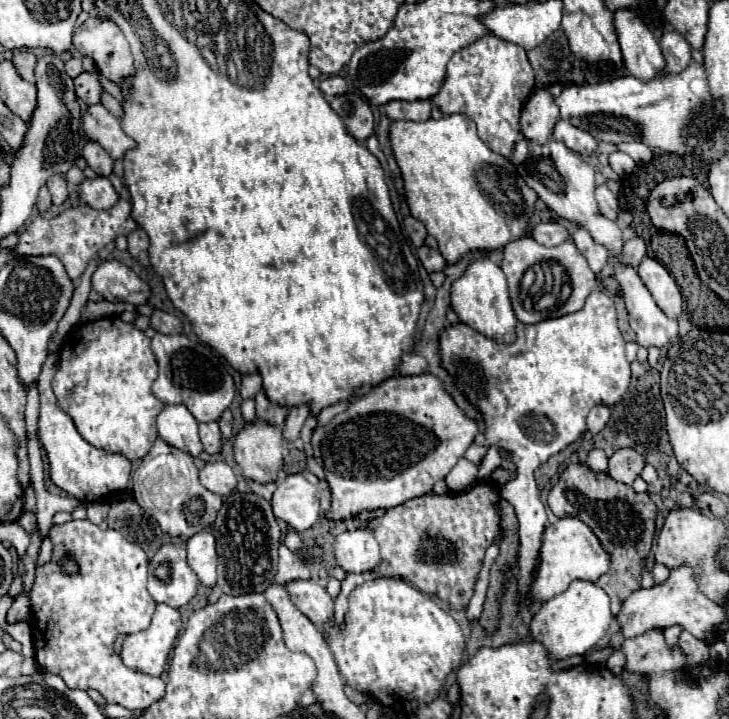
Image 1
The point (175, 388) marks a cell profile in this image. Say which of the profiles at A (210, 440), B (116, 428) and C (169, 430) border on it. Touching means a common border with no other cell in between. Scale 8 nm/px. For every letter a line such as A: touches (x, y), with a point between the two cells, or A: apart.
A: touches (207, 421)
B: touches (156, 376)
C: touches (187, 408)

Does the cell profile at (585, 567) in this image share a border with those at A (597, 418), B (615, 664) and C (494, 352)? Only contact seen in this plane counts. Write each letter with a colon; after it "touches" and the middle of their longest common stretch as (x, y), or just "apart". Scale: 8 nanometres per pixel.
A: apart
B: apart
C: touches (538, 562)

